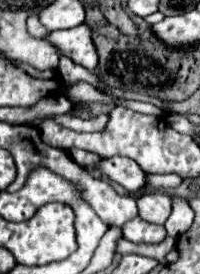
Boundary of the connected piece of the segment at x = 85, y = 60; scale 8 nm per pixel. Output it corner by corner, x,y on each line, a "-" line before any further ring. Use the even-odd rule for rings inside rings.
84,24
68,30
48,32
44,40
48,40
48,44
52,44
60,56
68,56
74,64
80,64
86,70
94,70
98,64
98,54
90,40
90,28

